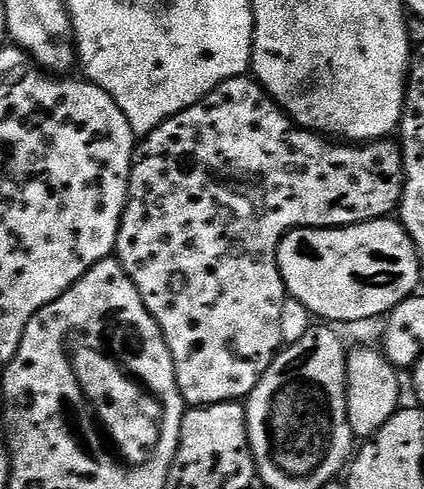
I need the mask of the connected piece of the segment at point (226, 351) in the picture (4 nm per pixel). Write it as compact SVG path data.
M249 75L237 76L212 90L188 110L168 118L156 130L137 141L130 167L130 185L126 209L118 231L116 259L136 286L148 314L160 326L164 342L172 354L176 382L183 400L190 406L238 402L250 395L283 347L280 313L288 298L286 284L278 272L278 243L292 228L347 228L373 220L393 217L402 202L402 149L393 139L375 140L361 146L343 146L331 142L305 128L292 126L292 121L269 96L261 84Z

